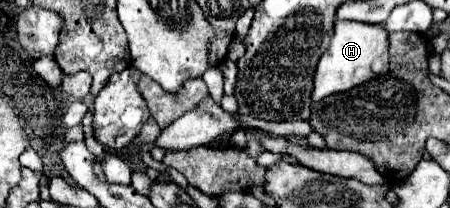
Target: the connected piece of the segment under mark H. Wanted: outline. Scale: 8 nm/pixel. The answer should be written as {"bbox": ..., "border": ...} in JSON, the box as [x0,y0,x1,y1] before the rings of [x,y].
{"bbox":[313,20,389,102],"border":[[[337,20],[335,34],[331,38],[329,50],[321,56],[315,70],[315,86],[313,86],[313,102],[323,100],[329,94],[347,92],[367,80],[383,76],[389,72],[389,38],[383,26],[369,26],[363,22]]]}

